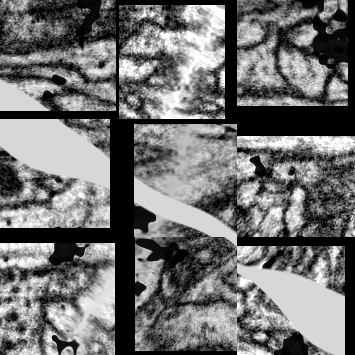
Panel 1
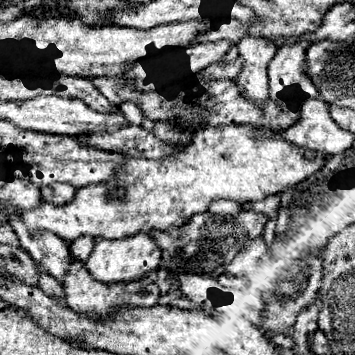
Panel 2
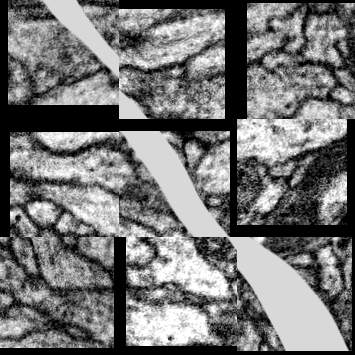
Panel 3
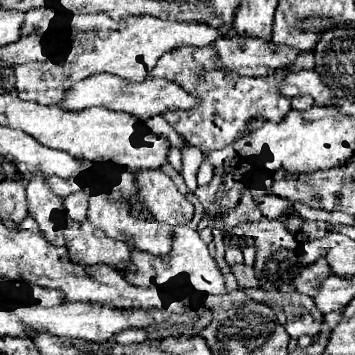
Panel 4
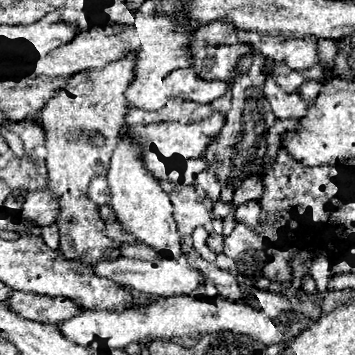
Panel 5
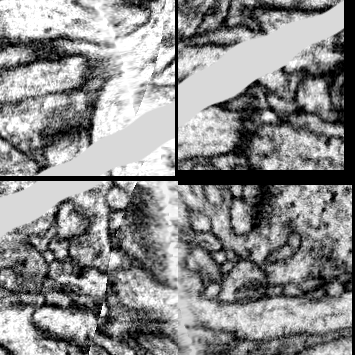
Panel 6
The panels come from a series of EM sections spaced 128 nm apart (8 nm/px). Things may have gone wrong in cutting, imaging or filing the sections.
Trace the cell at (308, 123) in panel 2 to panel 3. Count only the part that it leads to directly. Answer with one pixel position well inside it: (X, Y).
(348, 98)

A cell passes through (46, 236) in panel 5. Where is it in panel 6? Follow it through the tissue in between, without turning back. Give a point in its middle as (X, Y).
(60, 247)

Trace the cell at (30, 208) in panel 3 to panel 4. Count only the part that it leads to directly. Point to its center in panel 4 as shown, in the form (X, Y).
(62, 188)

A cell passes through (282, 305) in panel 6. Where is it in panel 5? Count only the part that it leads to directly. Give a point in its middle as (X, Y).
(171, 318)

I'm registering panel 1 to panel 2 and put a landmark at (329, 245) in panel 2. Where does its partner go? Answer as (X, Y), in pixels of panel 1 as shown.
(338, 229)

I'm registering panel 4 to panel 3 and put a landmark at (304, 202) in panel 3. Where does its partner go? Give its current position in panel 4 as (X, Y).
(281, 228)

